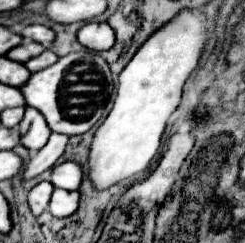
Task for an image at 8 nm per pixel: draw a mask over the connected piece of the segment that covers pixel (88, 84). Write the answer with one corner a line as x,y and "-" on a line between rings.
78,51
60,57
54,65
32,73
26,87
22,87
26,105
38,109
54,133
82,135
90,131
100,117
112,95
112,75
108,63
94,51

